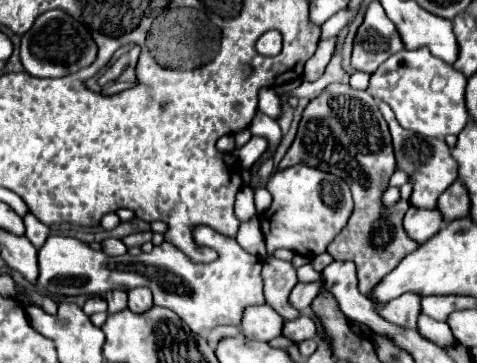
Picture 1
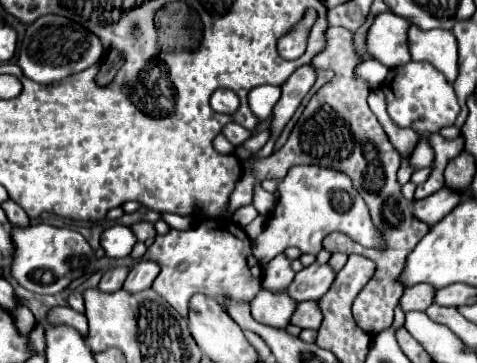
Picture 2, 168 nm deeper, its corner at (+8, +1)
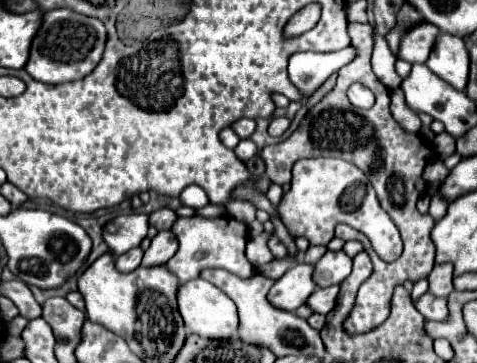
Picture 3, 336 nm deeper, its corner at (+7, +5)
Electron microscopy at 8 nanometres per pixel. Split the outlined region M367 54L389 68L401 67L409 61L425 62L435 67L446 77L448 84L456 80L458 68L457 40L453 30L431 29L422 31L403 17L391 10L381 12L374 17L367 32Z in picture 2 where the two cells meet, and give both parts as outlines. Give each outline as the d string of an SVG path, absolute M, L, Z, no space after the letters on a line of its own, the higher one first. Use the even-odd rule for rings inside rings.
M391 10L374 17L367 34L367 54L389 68L411 61L408 30L411 22Z
M410 24L408 37L411 60L432 65L444 74L448 84L453 84L459 72L459 54L453 30L422 31Z

